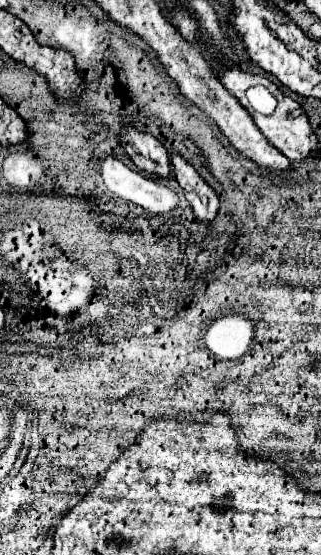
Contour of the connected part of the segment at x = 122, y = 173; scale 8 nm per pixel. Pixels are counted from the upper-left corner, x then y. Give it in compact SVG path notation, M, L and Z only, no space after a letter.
M112 153L104 155L100 167L108 191L144 207L150 213L164 215L178 205L178 197L170 187L146 177L144 173L130 169Z

